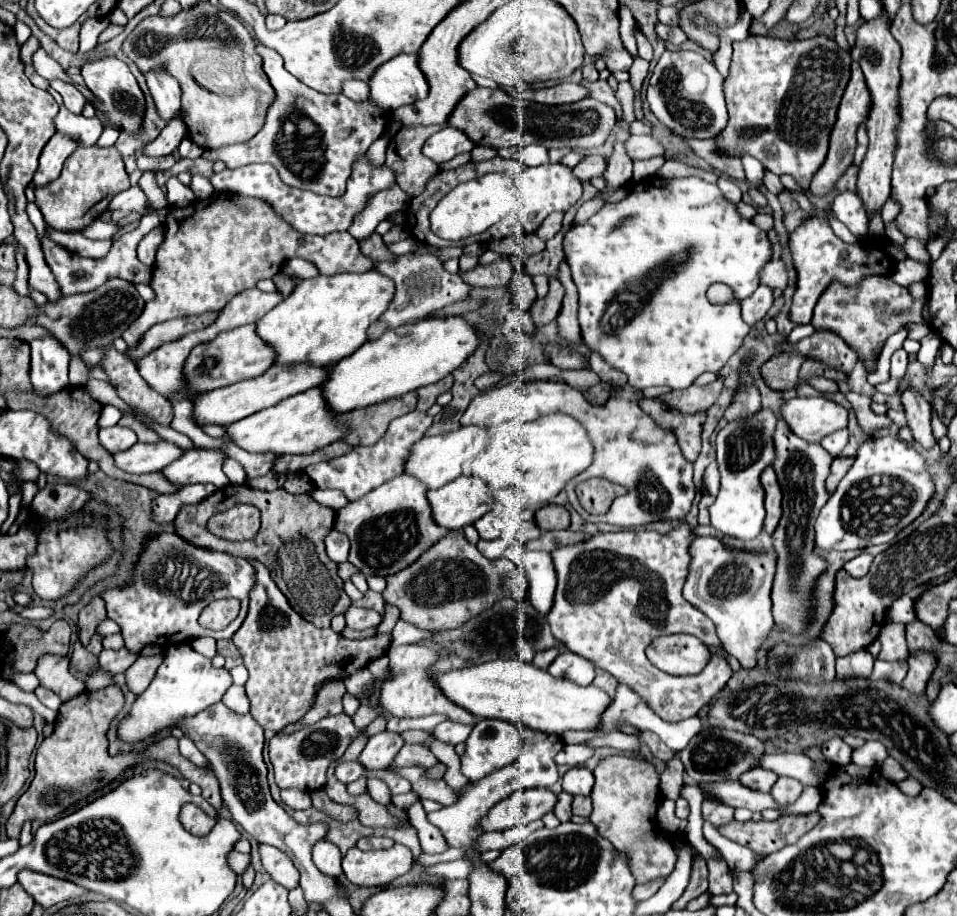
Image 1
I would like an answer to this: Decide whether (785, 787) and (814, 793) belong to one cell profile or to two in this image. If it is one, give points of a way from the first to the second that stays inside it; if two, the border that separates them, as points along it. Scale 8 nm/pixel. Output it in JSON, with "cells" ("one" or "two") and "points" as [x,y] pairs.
{"cells":"two","points":[[785,812],[786,808],[789,808],[792,804],[795,804],[795,801],[799,799],[801,793],[803,792],[804,786]]}

